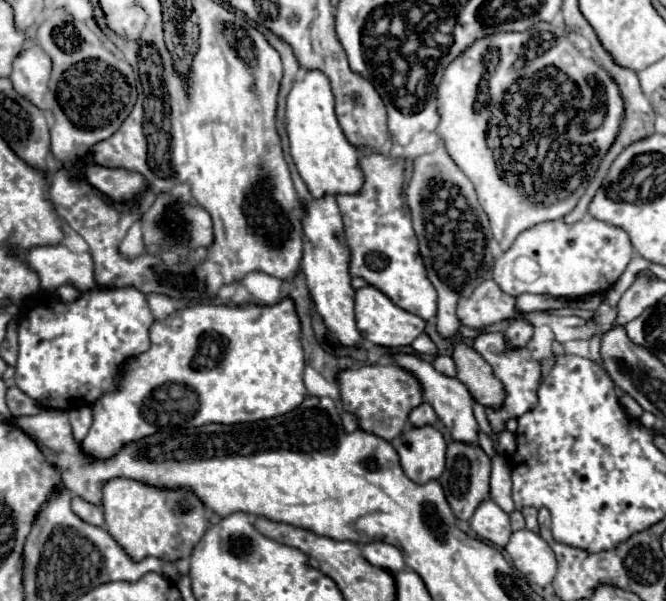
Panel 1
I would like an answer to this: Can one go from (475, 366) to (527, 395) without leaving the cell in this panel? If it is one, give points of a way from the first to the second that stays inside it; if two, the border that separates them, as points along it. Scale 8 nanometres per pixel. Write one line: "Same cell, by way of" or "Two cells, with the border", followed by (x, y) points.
Two cells, with the border (471, 346), (493, 368), (493, 375), (503, 383), (505, 390), (501, 407), (498, 409), (485, 407)

